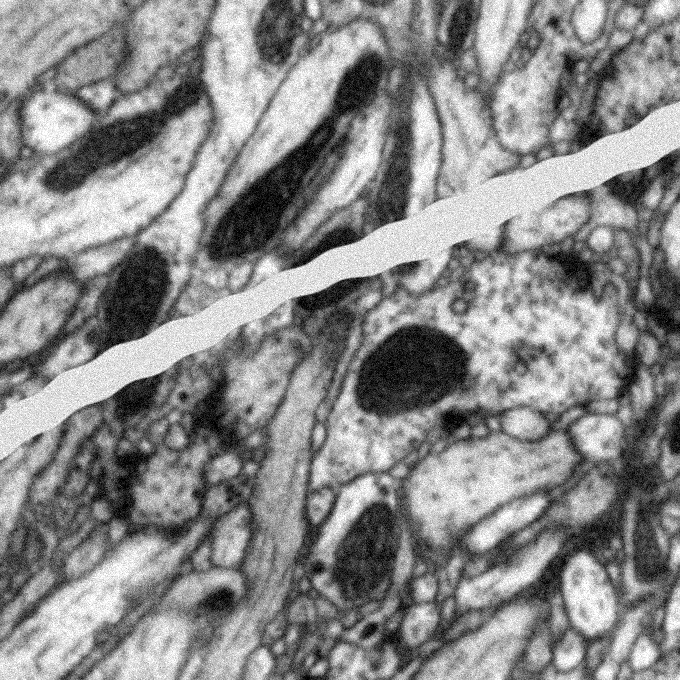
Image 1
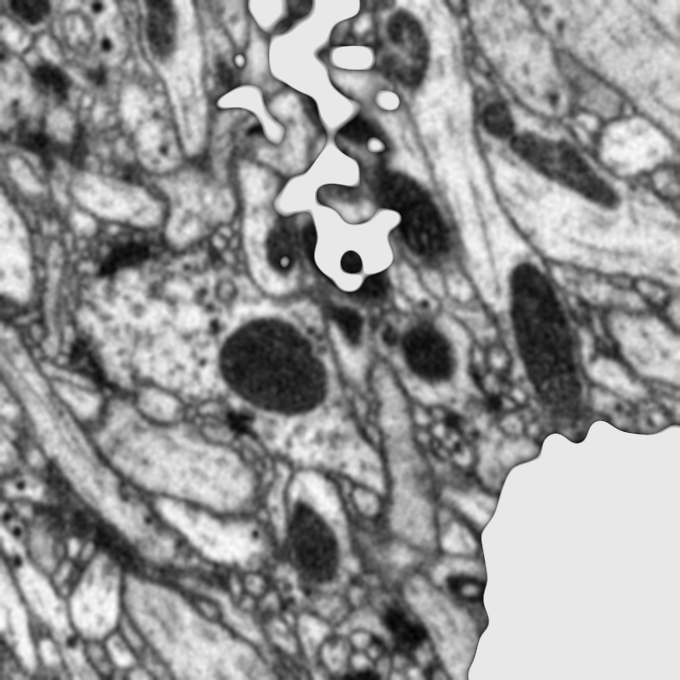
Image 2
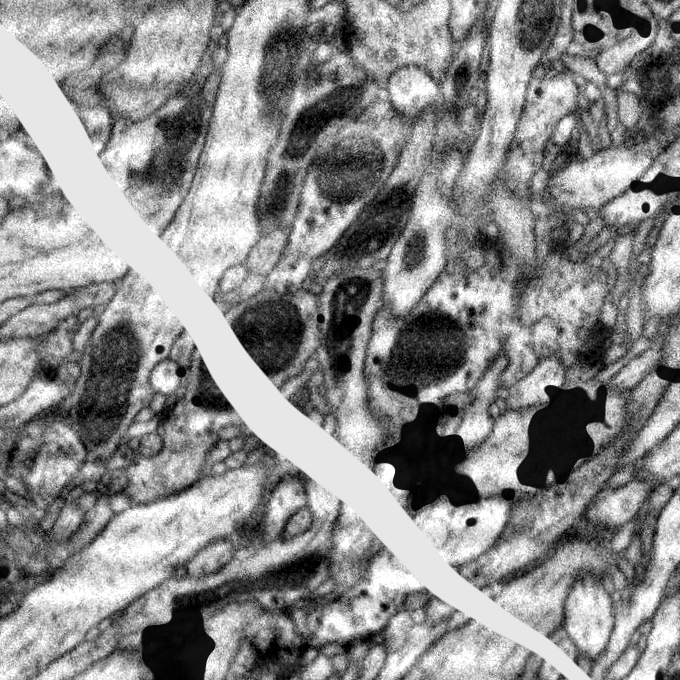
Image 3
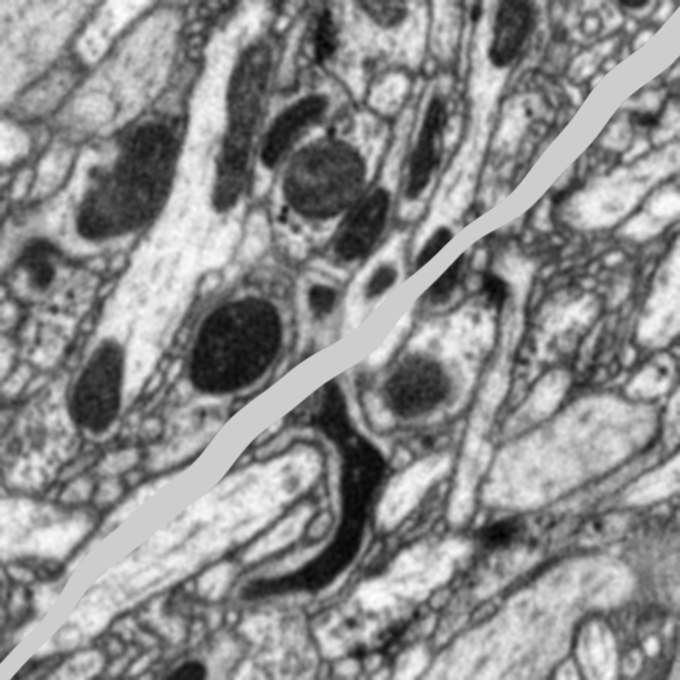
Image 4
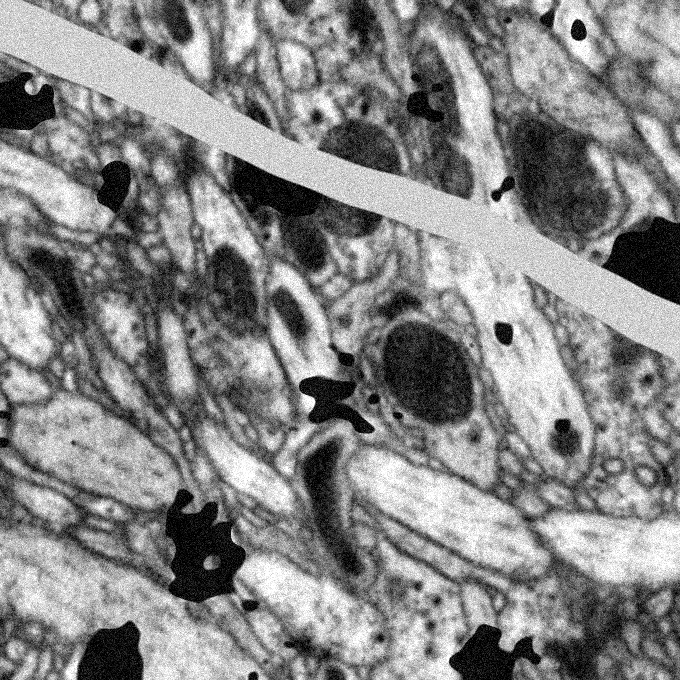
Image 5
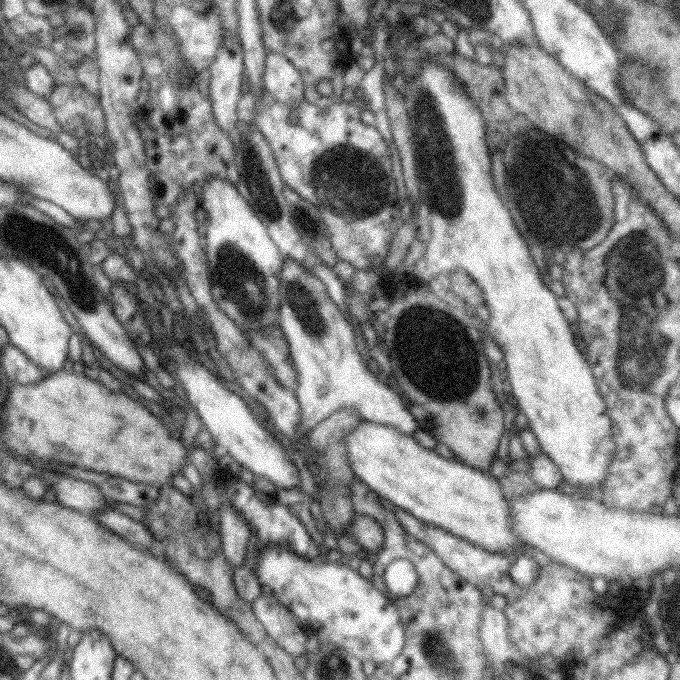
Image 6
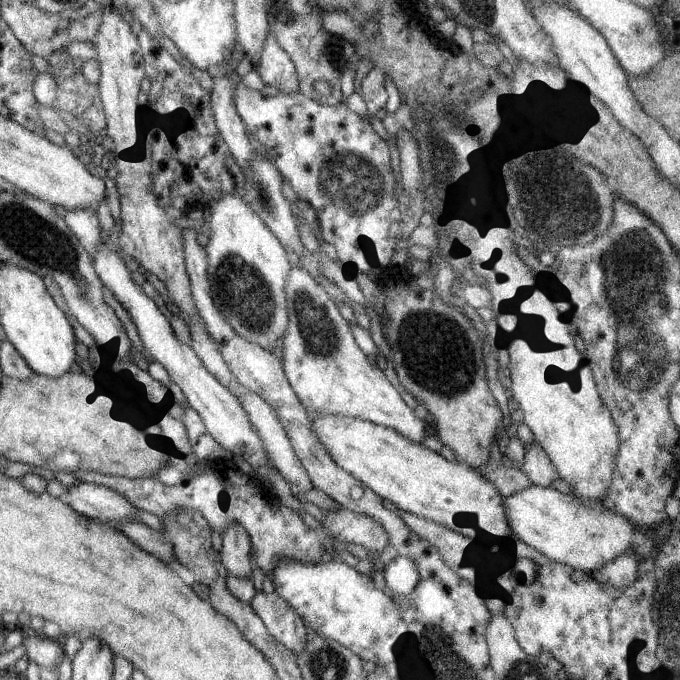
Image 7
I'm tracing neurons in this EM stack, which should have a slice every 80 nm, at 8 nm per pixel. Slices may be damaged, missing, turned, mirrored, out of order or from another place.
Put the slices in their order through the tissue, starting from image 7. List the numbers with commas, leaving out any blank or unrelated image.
7, 6, 5, 4, 3, 2, 1

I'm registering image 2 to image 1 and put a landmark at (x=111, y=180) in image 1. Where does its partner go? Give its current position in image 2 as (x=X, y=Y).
(x=560, y=197)

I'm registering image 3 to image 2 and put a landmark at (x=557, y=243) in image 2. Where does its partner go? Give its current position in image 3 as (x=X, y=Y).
(x=107, y=258)

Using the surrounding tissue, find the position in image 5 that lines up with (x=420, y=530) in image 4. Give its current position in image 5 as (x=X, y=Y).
(x=263, y=534)

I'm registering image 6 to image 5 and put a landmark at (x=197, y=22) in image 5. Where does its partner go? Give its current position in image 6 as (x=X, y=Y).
(x=186, y=44)

